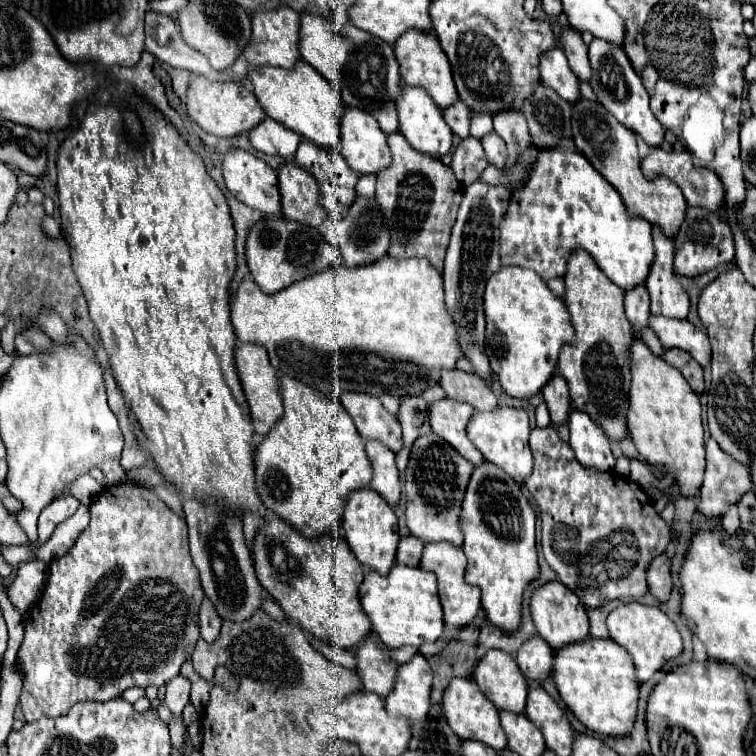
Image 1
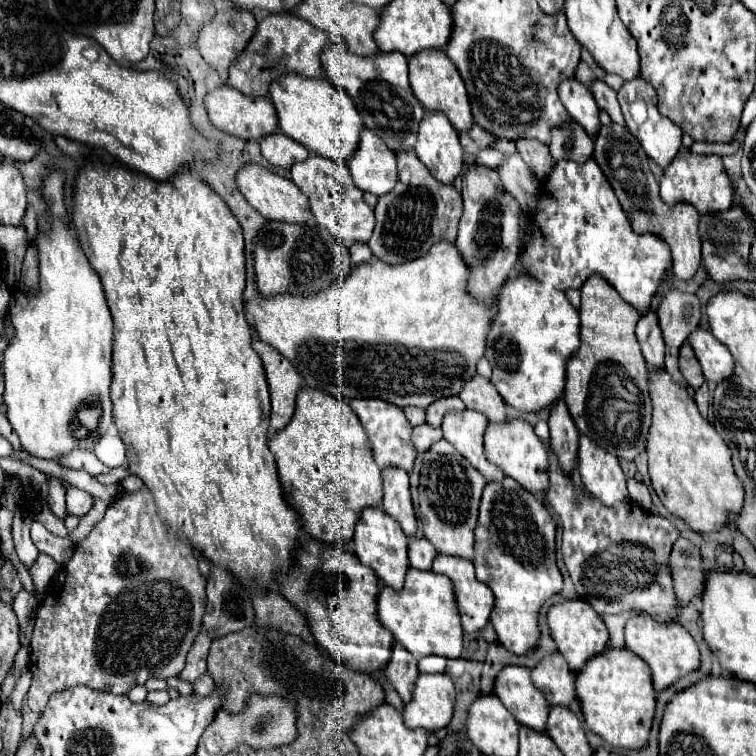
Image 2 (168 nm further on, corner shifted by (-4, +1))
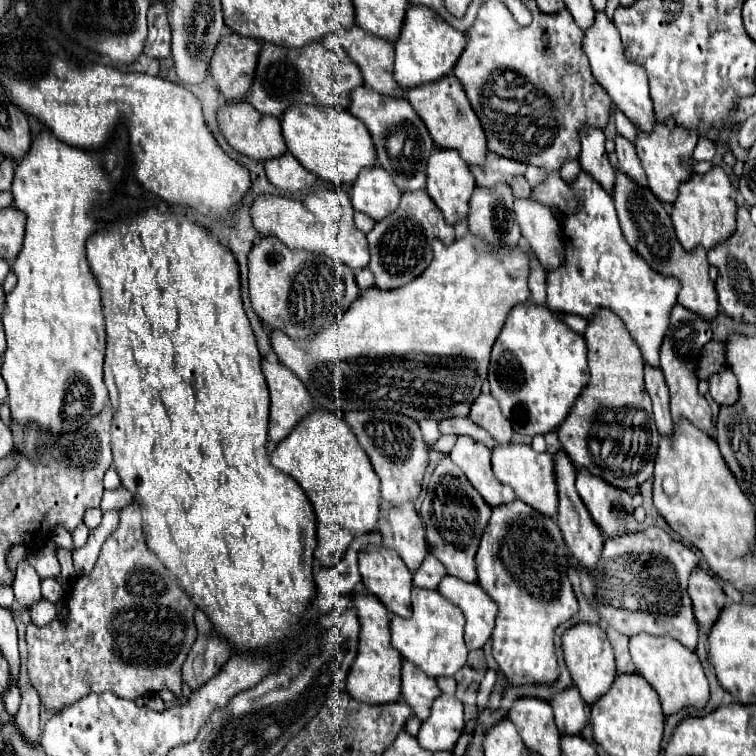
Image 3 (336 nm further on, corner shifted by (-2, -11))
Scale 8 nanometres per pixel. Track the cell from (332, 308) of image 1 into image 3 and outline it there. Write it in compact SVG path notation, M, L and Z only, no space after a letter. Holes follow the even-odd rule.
M469 232L461 240L455 240L449 246L445 246L441 240L433 240L433 260L427 266L427 270L421 276L417 276L413 282L409 282L401 288L393 288L393 290L379 290L377 286L361 290L359 296L355 298L355 302L349 306L349 310L343 312L335 324L319 330L309 340L293 340L285 332L271 330L271 336L269 336L271 346L279 358L279 362L285 364L289 370L293 370L297 374L297 378L305 384L305 388L309 390L315 404L323 406L331 412L343 414L347 410L389 410L389 412L405 414L413 420L423 420L423 418L445 420L445 418L453 418L453 416L467 416L473 400L481 394L481 384L485 382L487 368L489 368L489 352L491 352L491 346L497 340L497 336L505 324L505 316L509 314L509 310L515 304L529 300L527 276L529 276L529 262L527 262L527 254L523 248L497 250L497 248L485 244L481 238L471 236Z

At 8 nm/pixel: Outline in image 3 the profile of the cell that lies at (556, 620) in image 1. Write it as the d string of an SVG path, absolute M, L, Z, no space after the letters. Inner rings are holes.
M575 624L567 628L561 636L561 648L563 648L563 660L571 672L573 684L579 688L583 700L587 704L593 704L601 694L605 694L617 674L615 660L613 660L613 648L607 640L605 630L601 630L599 624Z

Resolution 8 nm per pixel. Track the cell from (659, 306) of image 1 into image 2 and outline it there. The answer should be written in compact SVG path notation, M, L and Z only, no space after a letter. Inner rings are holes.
M669 290L657 308L659 326L665 338L665 370L679 386L687 386L679 372L679 348L687 340L689 332L695 332L701 322L701 304L695 294Z

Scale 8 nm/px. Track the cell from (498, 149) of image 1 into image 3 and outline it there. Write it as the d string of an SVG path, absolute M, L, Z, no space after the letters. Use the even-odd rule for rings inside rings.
M515 198L515 218L521 226L521 234L531 250L537 254L545 270L563 264L563 240L561 226L555 220L549 206L533 202L531 198Z

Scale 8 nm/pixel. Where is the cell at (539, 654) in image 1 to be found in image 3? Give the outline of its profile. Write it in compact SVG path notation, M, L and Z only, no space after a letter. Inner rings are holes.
M575 686L557 692L549 704L553 706L555 724L561 734L579 734L585 728L589 710Z

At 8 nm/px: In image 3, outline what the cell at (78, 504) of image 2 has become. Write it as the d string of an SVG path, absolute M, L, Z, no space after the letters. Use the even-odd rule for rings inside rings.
M95 508L95 510L87 510L85 512L85 516L83 516L83 524L87 526L87 528L97 528L99 524L101 524L101 516L103 516L103 512L99 510L99 508Z

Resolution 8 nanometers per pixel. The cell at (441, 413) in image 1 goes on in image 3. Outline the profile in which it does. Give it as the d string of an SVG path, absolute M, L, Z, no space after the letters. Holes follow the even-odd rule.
M457 436L457 442L449 456L463 470L463 474L469 478L473 488L485 498L487 504L497 506L515 500L513 488L501 484L493 476L491 450L483 442L477 442L471 436Z

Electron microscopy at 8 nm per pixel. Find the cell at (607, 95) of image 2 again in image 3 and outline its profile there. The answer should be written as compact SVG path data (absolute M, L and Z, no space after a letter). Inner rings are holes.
M621 134L615 136L615 152L617 152L617 158L619 158L621 170L625 174L633 176L635 180L639 180L639 184L647 184L647 178L645 178L645 172L641 168L639 158L637 158L635 146L627 138L623 138Z

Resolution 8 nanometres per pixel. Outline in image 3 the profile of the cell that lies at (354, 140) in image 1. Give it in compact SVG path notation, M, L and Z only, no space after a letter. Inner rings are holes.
M363 168L351 188L351 204L355 210L369 214L373 220L385 218L401 200L401 190L393 184L393 178L385 168Z

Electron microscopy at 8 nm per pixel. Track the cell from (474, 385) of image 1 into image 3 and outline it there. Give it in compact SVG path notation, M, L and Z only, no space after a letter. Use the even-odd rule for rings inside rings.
M481 394L473 402L469 418L477 426L481 426L483 430L487 430L499 444L511 442L511 436L513 436L511 424L509 424L509 420L505 420L505 416L501 414L501 410L497 406L497 400L491 394Z

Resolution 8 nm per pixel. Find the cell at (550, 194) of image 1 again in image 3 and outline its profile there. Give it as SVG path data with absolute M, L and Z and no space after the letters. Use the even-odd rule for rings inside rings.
M579 172L575 180L569 182L569 188L577 194L577 210L571 214L563 214L561 228L563 228L563 240L565 240L565 262L563 266L547 272L547 306L553 308L553 312L569 312L579 314L583 318L591 318L593 312L601 306L611 308L627 326L631 338L637 342L637 346L643 352L643 358L651 366L659 366L659 346L669 326L669 312L677 302L679 292L679 280L673 276L661 276L633 248L629 248L621 226L617 224L617 212L613 208L613 198L609 192L587 172Z

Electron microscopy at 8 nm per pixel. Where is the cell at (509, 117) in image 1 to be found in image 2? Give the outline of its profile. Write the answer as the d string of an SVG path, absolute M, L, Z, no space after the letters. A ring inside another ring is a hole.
M517 140L517 152L525 160L525 164L537 174L539 180L545 180L555 166L555 160L549 154L549 148L537 140Z

